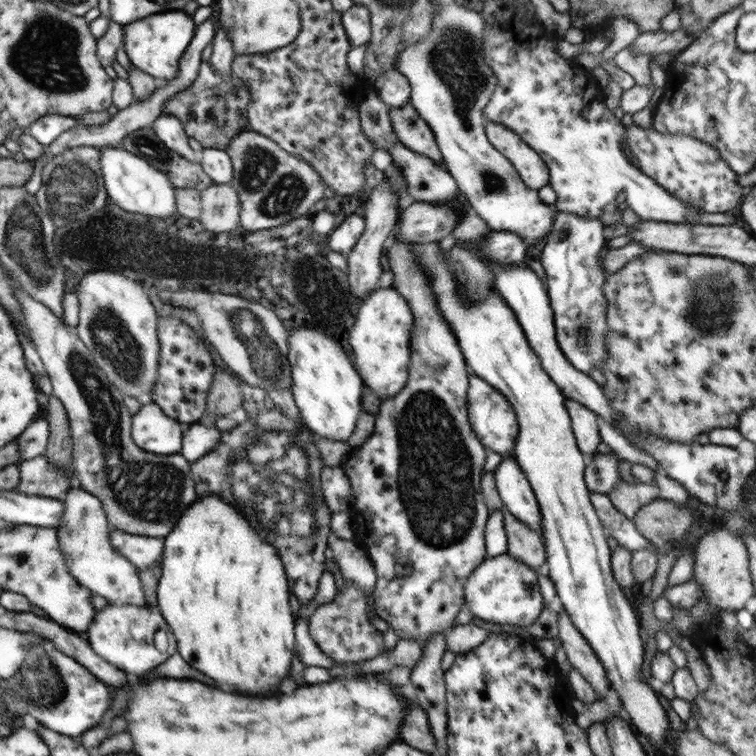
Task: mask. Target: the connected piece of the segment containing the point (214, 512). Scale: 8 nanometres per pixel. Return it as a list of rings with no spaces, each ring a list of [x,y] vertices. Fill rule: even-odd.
[[[206,496],[198,502],[192,504],[192,508],[186,512],[186,516],[180,518],[180,522],[170,531],[170,534],[165,537],[165,547],[163,557],[161,560],[161,576],[157,586],[157,606],[162,616],[166,619],[168,626],[176,636],[178,642],[178,654],[192,666],[212,678],[214,682],[218,682],[220,686],[228,686],[232,690],[240,690],[240,692],[250,692],[250,694],[258,694],[264,696],[270,690],[279,690],[282,680],[289,676],[290,664],[292,658],[297,650],[296,637],[295,637],[295,618],[290,609],[291,594],[285,568],[278,554],[277,548],[270,543],[261,539],[254,527],[250,525],[248,519],[243,517],[238,511],[234,510],[232,506],[228,506],[222,498],[218,496]]]

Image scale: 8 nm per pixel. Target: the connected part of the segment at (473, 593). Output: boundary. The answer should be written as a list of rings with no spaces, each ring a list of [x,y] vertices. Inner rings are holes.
[[[507,552],[500,556],[487,556],[466,581],[465,604],[474,618],[484,622],[529,627],[534,624],[544,608],[537,576],[535,569]]]

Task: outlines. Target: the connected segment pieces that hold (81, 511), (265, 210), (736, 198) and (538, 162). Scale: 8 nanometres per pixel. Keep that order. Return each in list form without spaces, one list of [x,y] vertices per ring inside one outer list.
[[[70,489],[62,499],[65,509],[57,526],[61,553],[64,555],[70,575],[84,588],[108,600],[121,604],[147,606],[143,584],[137,568],[119,553],[110,542],[111,529],[101,500],[82,490]]]
[[[249,129],[231,138],[225,150],[233,164],[230,185],[236,190],[239,203],[240,226],[246,230],[264,230],[282,226],[298,216],[310,213],[323,202],[326,186],[322,177],[302,157],[286,152],[267,136]]]
[[[635,124],[625,129],[626,149],[635,156],[639,169],[672,196],[701,212],[736,212],[747,189],[738,183],[734,169],[710,145],[684,134],[664,134]]]
[[[488,120],[485,123],[485,133],[494,148],[514,165],[528,188],[537,191],[549,184],[549,168],[546,163],[513,130]]]

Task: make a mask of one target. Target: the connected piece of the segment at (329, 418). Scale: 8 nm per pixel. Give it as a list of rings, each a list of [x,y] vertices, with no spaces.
[[[312,328],[290,330],[287,345],[287,360],[292,374],[289,389],[302,422],[318,439],[347,442],[355,432],[356,420],[363,411],[361,396],[365,384],[355,366],[348,360],[341,344]]]

